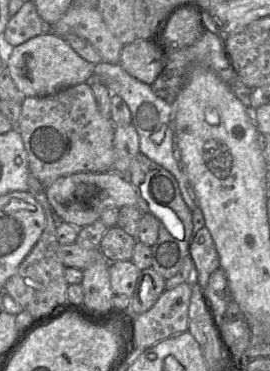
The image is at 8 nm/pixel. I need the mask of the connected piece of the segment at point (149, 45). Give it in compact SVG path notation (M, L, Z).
M156 39L137 40L124 45L119 65L135 79L151 85L161 74L165 54Z

